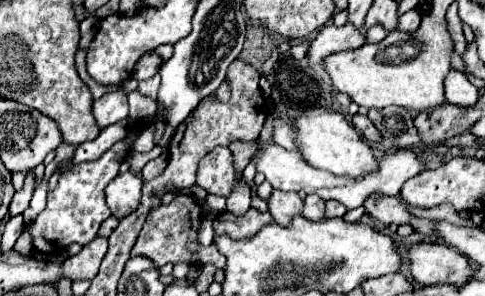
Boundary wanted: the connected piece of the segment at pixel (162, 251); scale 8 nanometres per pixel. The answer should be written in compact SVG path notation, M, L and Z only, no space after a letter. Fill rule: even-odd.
M178 194L170 204L162 204L158 208L154 208L152 214L146 218L146 226L142 228L142 232L140 232L140 236L134 244L132 256L142 254L142 256L150 258L152 262L156 262L156 266L164 266L168 262L172 262L172 264L186 262L186 264L192 264L192 266L212 264L214 268L224 270L226 268L226 258L218 252L216 242L212 242L210 246L202 246L198 242L198 232L202 228L202 220L204 220L204 214L202 214L200 202L196 198L192 198L190 194ZM190 242L198 244L196 252L190 252L186 248Z

